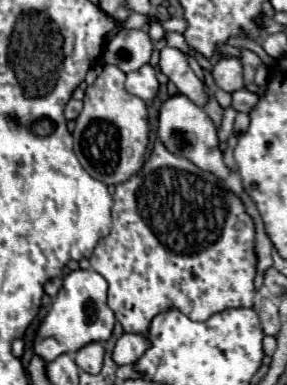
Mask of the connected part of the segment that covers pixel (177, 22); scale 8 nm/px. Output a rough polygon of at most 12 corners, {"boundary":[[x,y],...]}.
{"boundary":[[147,17],[147,23],[161,23],[165,31],[185,31],[185,19]]}

